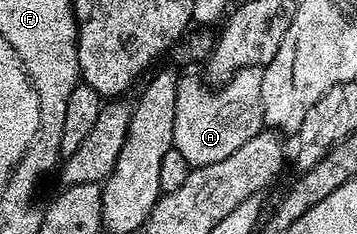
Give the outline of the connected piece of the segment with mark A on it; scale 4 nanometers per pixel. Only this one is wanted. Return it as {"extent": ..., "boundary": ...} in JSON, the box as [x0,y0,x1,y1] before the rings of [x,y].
{"extent":[172,66,264,166],"boundary":[[[245,66],[240,68],[235,74],[230,75],[221,83],[219,90],[209,90],[202,82],[197,82],[194,78],[183,77],[178,84],[176,92],[176,128],[172,128],[174,137],[174,149],[188,160],[188,164],[195,166],[207,166],[216,164],[220,160],[225,160],[227,156],[232,156],[236,148],[248,144],[252,136],[261,134],[264,129],[262,120],[262,85],[264,76],[263,67]]]}

